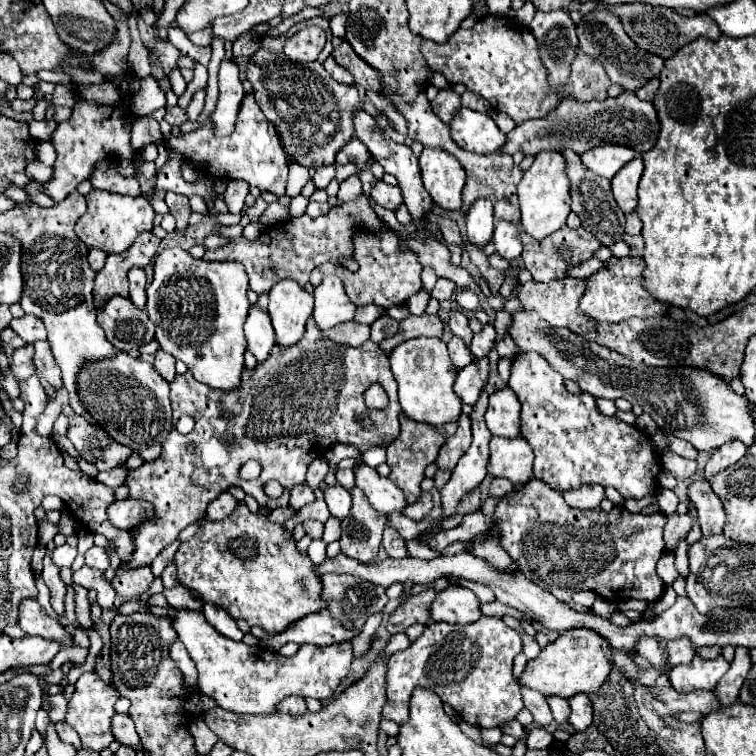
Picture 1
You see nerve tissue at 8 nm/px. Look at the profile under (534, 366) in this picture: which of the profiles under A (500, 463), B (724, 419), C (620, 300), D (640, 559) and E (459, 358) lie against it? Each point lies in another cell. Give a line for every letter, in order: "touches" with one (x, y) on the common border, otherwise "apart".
A: touches (532, 452)
B: touches (546, 361)
C: apart
D: touches (547, 484)
E: apart

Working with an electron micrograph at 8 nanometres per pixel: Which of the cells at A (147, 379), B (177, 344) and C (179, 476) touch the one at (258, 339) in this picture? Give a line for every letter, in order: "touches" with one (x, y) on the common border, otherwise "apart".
A: apart
B: touches (243, 328)
C: touches (268, 356)

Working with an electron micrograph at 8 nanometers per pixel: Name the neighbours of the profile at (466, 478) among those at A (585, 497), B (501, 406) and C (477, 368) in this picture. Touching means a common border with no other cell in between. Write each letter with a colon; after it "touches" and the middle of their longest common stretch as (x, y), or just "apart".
A: apart
B: touches (484, 416)
C: touches (479, 396)

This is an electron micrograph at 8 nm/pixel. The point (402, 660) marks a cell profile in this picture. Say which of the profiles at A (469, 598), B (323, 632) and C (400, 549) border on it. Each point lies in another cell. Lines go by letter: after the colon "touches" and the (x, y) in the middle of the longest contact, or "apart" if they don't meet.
A: touches (456, 623)
B: apart
C: apart

